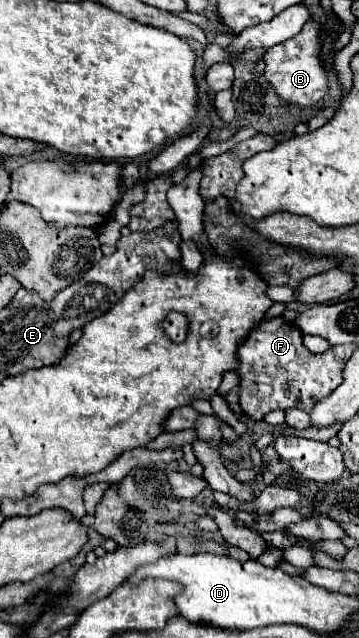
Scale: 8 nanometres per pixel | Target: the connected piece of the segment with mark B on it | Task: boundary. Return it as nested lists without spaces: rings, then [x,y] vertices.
[[[307,21],[303,31],[295,35],[293,39],[279,43],[271,47],[265,53],[265,77],[271,79],[271,85],[277,87],[277,93],[281,99],[301,105],[301,107],[313,107],[317,101],[321,101],[327,93],[327,73],[317,59],[321,51],[321,33],[317,21]]]

